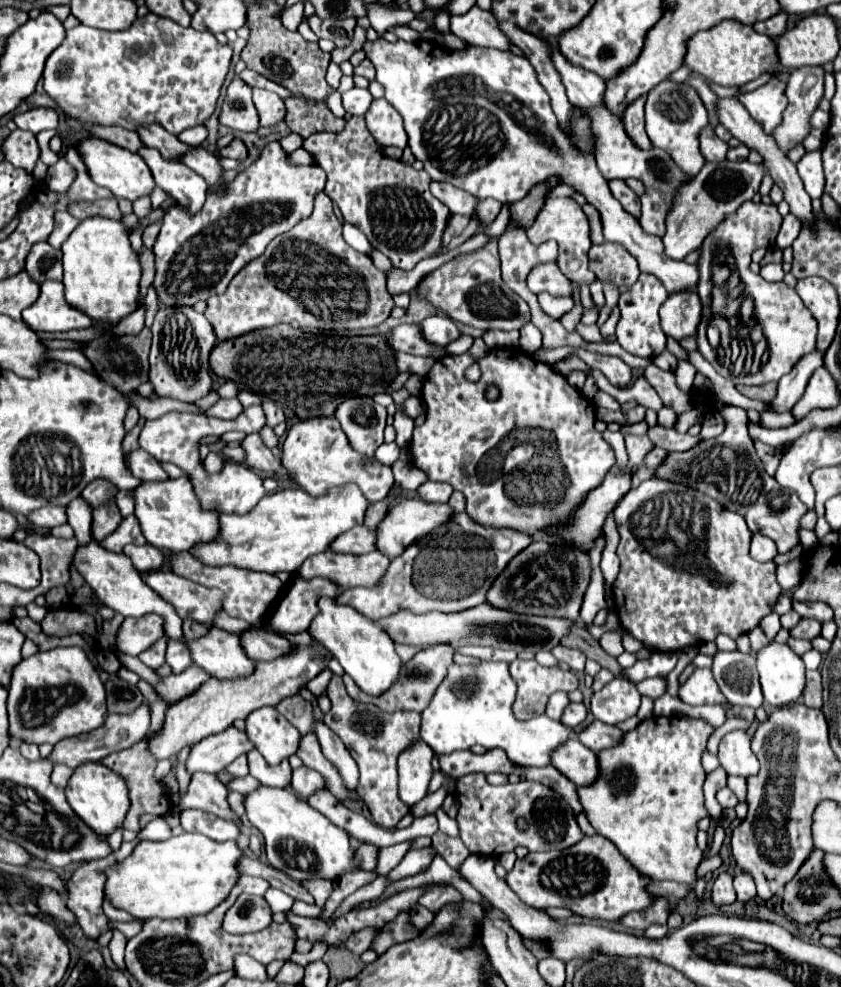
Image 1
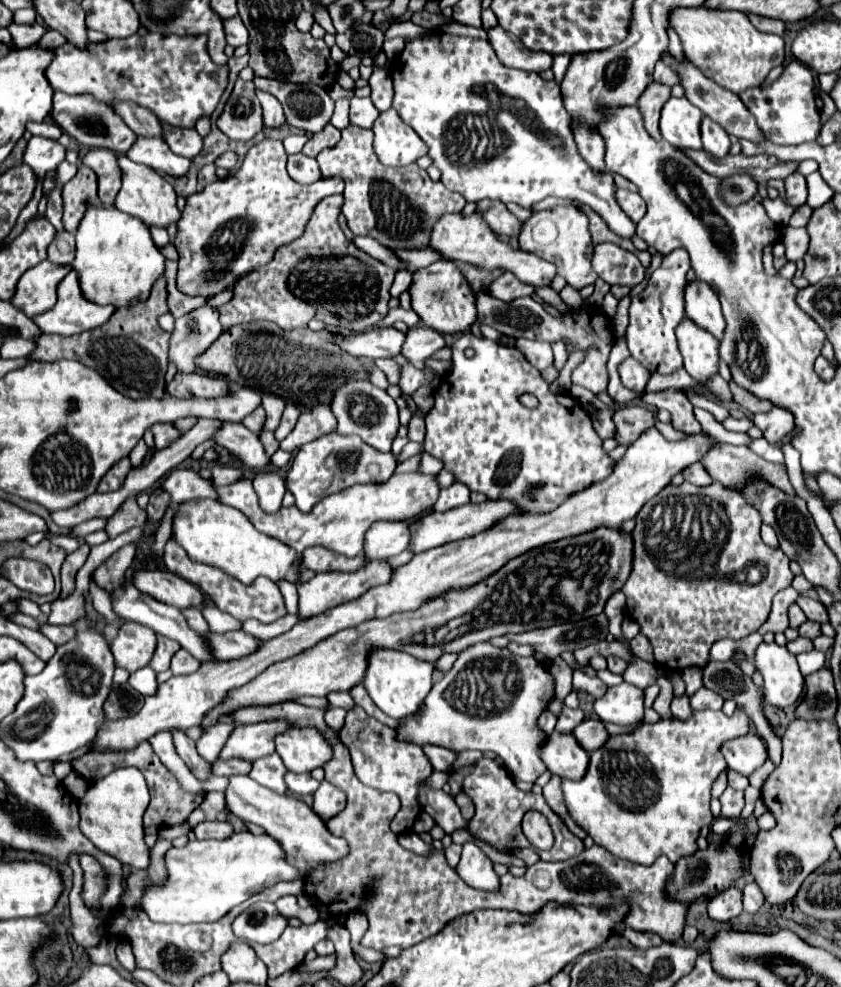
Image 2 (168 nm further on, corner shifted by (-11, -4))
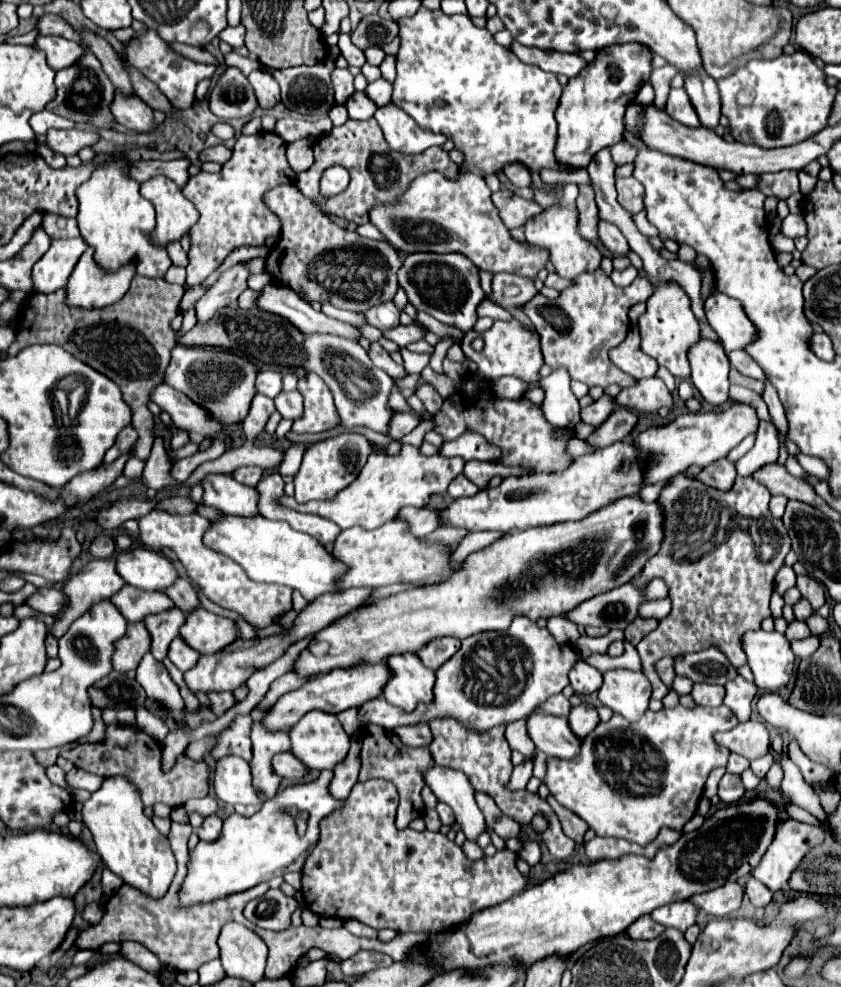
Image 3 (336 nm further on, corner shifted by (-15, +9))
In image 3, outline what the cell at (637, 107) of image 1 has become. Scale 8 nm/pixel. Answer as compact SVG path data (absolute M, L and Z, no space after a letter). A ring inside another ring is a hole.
M666 65L666 67L660 67L660 69L654 69L654 71L652 71L650 85L654 87L654 93L656 93L654 105L656 105L658 109L664 109L666 99L668 99L668 93L670 93L670 81L672 81L672 77L674 77L676 73L678 73L678 71L676 71L676 67L672 67L672 65Z

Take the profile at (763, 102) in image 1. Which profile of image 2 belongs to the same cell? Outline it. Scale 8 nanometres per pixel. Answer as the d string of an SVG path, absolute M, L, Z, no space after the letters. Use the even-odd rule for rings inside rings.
M792 60L770 86L748 88L740 94L740 100L744 102L744 106L748 106L762 134L772 144L812 142L820 134L822 124L820 124L820 112L816 108L816 98L814 98L814 78L810 68L806 68L796 60Z

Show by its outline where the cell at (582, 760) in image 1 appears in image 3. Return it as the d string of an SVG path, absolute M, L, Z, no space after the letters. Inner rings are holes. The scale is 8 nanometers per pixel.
M534 711L528 717L528 735L536 749L548 757L572 759L580 753L580 737L576 737L566 717L554 717Z

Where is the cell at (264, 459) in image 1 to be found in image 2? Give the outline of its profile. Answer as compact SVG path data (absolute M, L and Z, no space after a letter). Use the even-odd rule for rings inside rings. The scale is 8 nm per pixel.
M222 422L220 430L216 430L210 440L214 446L222 446L230 454L238 456L250 468L266 468L270 464L270 458L266 456L258 436L244 428L244 424Z

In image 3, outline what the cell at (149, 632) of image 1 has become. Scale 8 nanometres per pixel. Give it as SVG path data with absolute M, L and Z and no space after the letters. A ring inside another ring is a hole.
M144 621L128 623L126 635L120 641L116 641L116 653L112 655L114 671L128 673L130 669L136 669L140 659L146 653L150 653L150 643L152 643L152 637L148 635Z

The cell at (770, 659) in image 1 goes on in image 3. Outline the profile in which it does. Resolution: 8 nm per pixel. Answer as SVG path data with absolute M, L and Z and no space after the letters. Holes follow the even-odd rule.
M748 631L744 635L744 653L754 673L758 689L778 691L786 687L794 671L794 653L790 641L778 631Z

